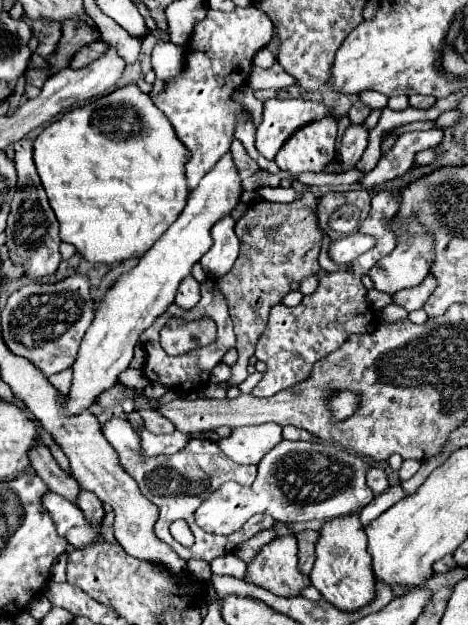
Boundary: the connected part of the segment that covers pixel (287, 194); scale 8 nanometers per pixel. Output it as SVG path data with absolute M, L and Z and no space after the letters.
M262 187L256 190L261 197L268 201L274 201L278 203L290 203L297 198L297 192L292 188L270 188Z

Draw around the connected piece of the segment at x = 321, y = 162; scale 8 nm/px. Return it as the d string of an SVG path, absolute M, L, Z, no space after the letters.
M324 117L308 127L300 127L296 135L290 135L284 147L276 155L276 165L288 171L296 179L302 171L324 171L324 165L336 157L336 119Z

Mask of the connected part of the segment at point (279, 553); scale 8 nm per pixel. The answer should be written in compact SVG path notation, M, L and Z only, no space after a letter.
M294 535L276 537L272 543L264 545L260 555L248 565L246 579L280 597L298 595L310 585L310 579L298 571L296 553L298 543Z

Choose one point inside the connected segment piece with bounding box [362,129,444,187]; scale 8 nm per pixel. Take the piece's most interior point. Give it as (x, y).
(397, 162)

